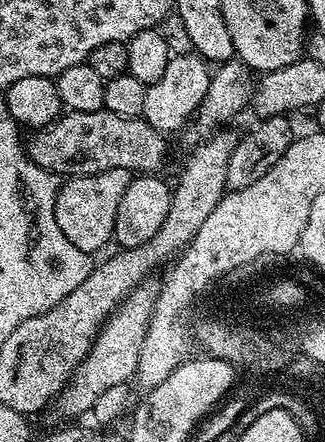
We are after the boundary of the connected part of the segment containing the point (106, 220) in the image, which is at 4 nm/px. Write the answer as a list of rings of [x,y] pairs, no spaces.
[[[122,168],[107,170],[94,176],[70,176],[58,187],[55,202],[55,222],[59,222],[59,230],[63,230],[63,238],[71,242],[71,246],[79,246],[79,250],[90,254],[113,240],[115,214],[119,214],[119,198],[123,198],[123,190],[127,190],[131,174]]]

